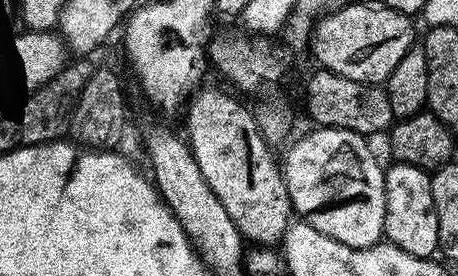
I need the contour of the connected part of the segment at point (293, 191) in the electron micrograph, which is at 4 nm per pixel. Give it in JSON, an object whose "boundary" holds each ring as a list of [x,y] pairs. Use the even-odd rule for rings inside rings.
{"boundary":[[[316,127],[313,130],[296,142],[293,140],[287,146],[288,154],[282,157],[291,208],[302,215],[302,220],[314,227],[314,231],[330,235],[330,239],[338,239],[338,243],[346,243],[346,247],[368,249],[381,244],[386,215],[382,165],[376,162],[361,134],[349,129]]]}

